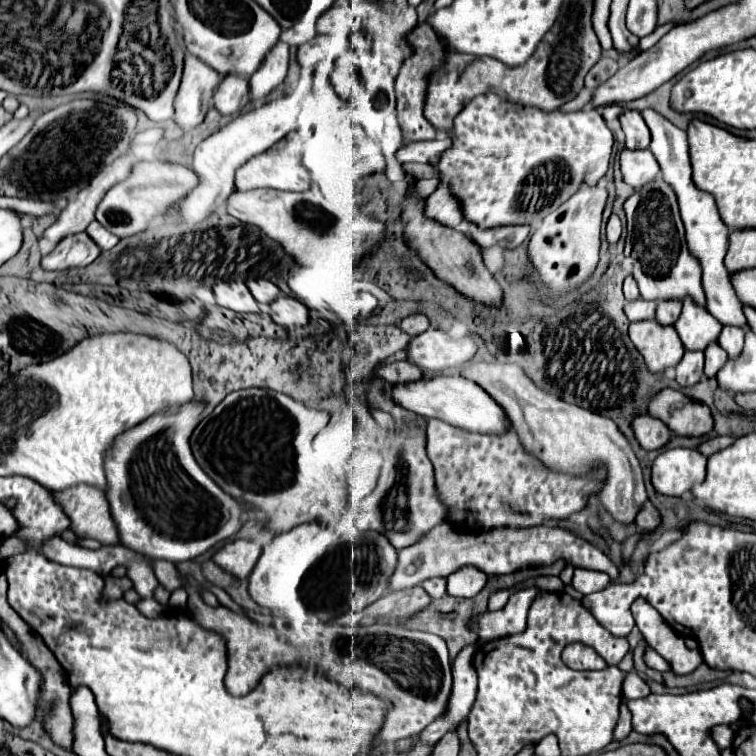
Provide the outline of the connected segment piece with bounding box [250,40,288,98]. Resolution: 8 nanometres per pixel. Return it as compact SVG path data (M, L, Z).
M280 40L266 54L266 58L262 60L262 66L258 68L258 72L254 72L258 76L250 78L252 98L270 94L286 78L286 70L288 70L288 44Z

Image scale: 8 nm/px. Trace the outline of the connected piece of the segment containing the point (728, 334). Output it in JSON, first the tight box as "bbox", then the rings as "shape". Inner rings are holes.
{"bbox":[718,326,746,358],"shape":[[[724,326],[722,334],[718,336],[718,344],[728,352],[728,358],[738,358],[738,352],[742,352],[746,330],[740,326]]]}

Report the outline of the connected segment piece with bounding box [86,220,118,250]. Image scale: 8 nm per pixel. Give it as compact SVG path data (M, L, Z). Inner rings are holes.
M98 220L90 222L90 226L86 228L86 232L88 232L88 236L90 236L102 250L110 250L110 248L114 248L114 246L118 244L118 238L116 238L114 234L110 234Z

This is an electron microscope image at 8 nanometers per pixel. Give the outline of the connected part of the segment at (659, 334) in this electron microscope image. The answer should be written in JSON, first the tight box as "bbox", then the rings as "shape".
{"bbox":[630,318,684,372],"shape":[[[654,318],[630,324],[630,340],[646,358],[646,364],[654,372],[662,372],[668,366],[676,366],[682,360],[684,346],[674,326],[660,326]]]}

